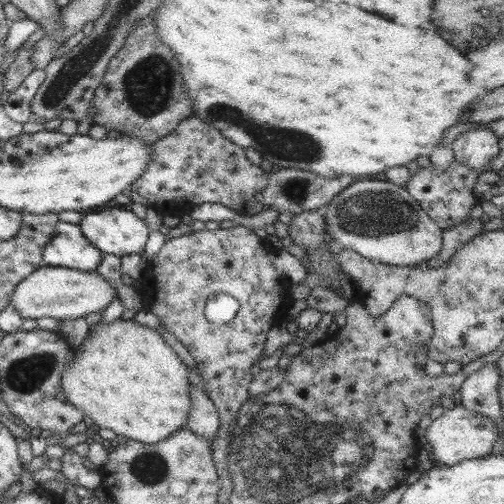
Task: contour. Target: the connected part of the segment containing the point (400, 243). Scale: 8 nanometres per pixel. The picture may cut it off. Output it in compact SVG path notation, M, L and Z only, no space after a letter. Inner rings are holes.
M364 179L353 182L323 209L326 230L342 249L350 249L370 260L392 266L420 266L438 255L442 250L443 230L432 220L411 194L394 183Z

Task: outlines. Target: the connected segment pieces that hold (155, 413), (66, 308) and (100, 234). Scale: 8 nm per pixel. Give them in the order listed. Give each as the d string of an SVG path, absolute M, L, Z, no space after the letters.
M120 318L106 324L99 322L89 329L82 344L73 348L71 361L61 376L62 392L76 408L83 410L100 428L113 430L117 435L122 434L142 444L160 442L185 426L191 407L190 385L191 370L157 330Z
M44 264L35 270L13 290L11 305L23 318L50 317L56 320L86 317L92 312L104 310L116 296L115 289L96 270L82 272L66 267Z
M122 206L88 213L78 225L100 252L119 257L143 255L151 231L144 219Z

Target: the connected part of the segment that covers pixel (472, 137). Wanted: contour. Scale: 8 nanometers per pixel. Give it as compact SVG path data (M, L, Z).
M487 127L474 128L463 134L450 144L455 155L455 161L472 168L480 175L492 172L492 160L500 152L499 138Z

